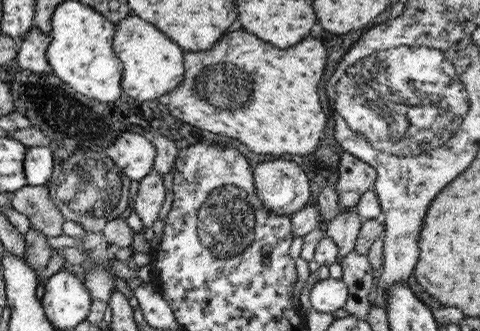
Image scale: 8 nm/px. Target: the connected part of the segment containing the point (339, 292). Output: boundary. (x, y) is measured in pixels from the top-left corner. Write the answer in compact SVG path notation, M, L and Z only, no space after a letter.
M341 278L317 280L309 292L310 307L320 314L332 314L344 307L347 298L347 287Z

